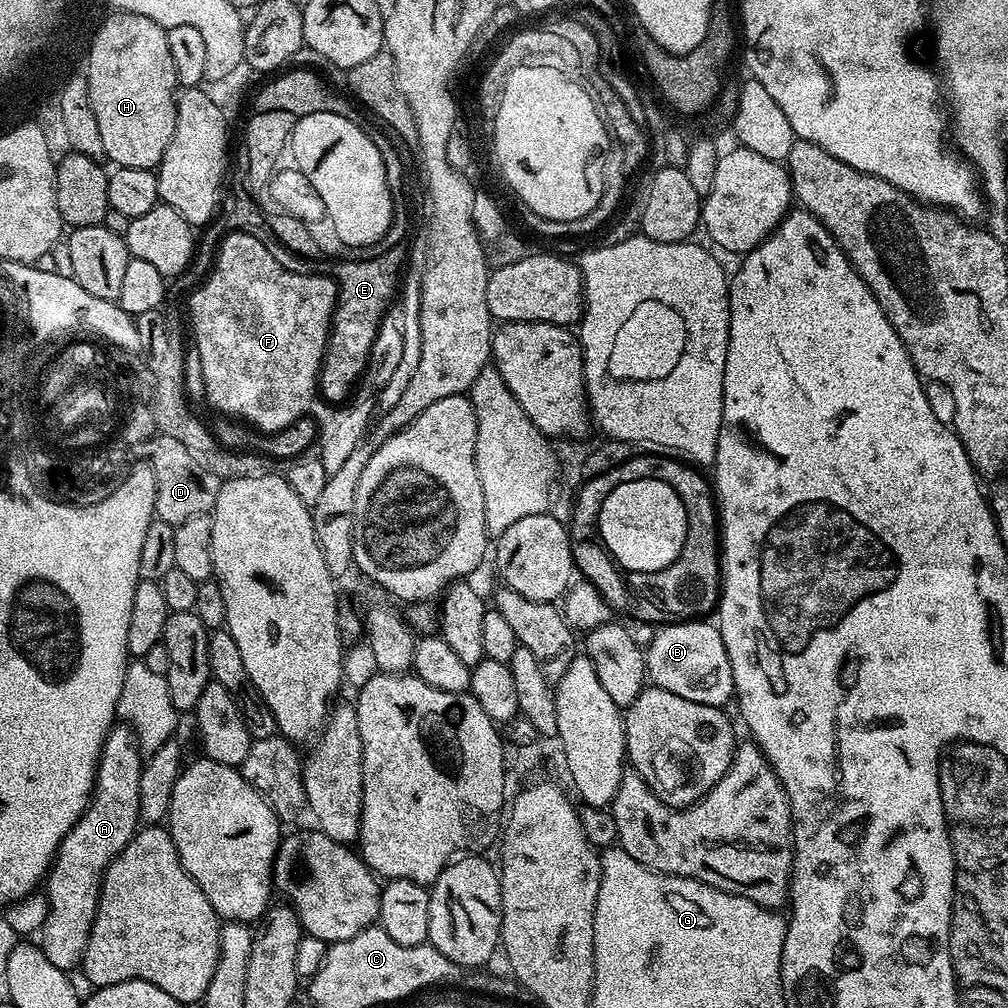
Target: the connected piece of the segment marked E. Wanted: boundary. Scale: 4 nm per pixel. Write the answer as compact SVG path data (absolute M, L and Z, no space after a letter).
M403 247L385 248L373 260L348 260L330 269L336 282L336 308L332 311L332 326L328 333L328 349L320 363L318 392L332 406L347 401L353 395L360 375L367 373L372 359L374 338L385 323L388 307L393 307L401 283L400 267L404 264Z

